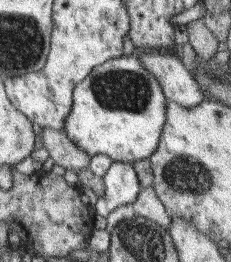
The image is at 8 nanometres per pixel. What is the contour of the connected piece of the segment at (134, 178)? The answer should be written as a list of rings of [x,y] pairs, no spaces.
[[[113,161],[104,179],[104,196],[97,208],[97,214],[107,217],[120,206],[136,202],[142,190],[133,162]]]

